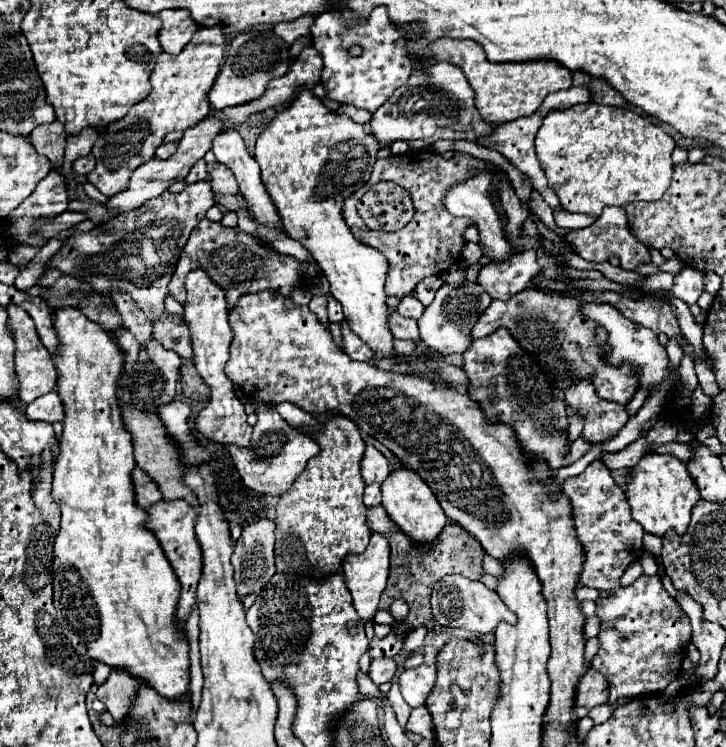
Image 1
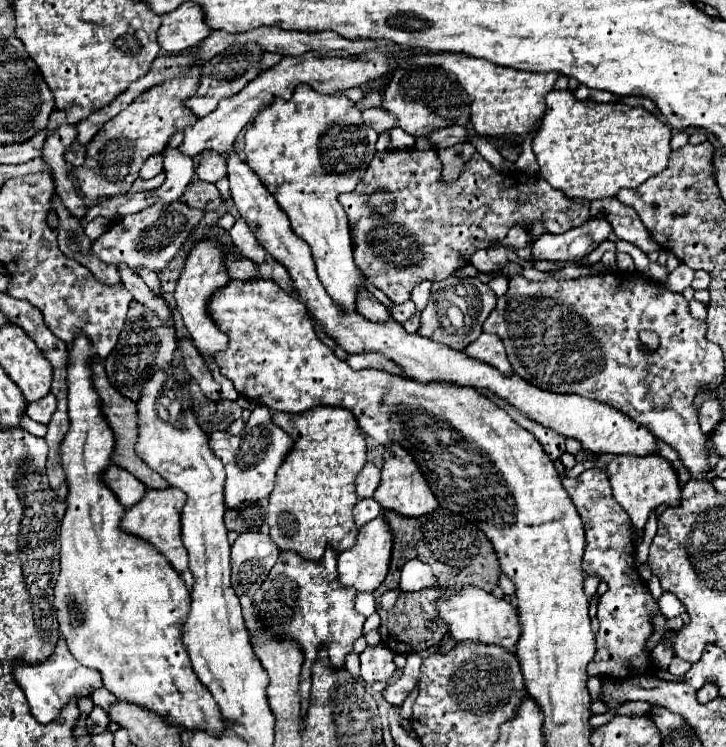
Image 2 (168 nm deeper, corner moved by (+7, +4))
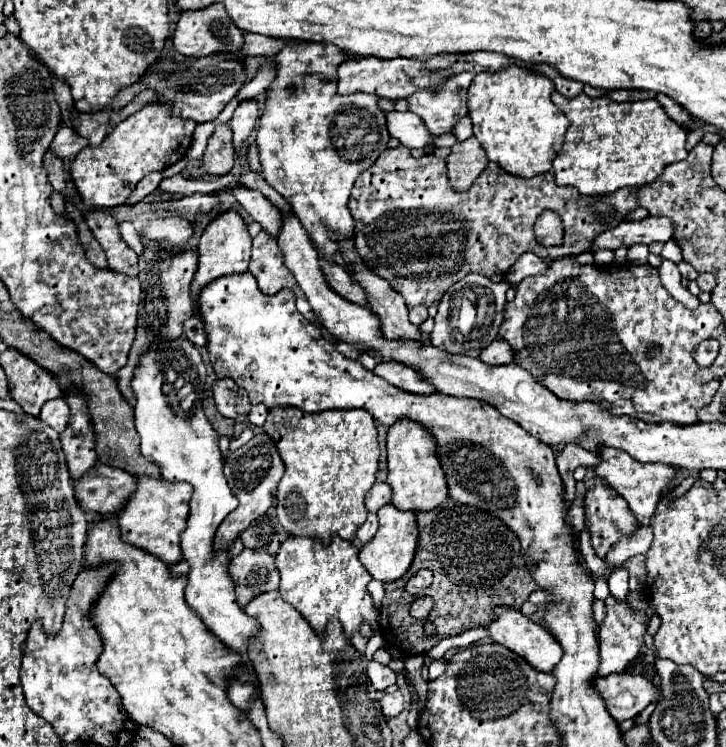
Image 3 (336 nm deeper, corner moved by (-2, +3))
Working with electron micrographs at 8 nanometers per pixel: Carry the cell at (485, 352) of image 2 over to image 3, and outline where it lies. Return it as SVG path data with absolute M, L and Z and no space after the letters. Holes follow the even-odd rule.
M495 339L489 347L481 351L479 359L489 365L509 365L513 363L513 349L505 339Z

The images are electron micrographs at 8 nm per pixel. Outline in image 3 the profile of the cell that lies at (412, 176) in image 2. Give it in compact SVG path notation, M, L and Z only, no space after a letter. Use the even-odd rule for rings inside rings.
M399 145L397 149L383 151L373 167L359 175L349 197L349 211L355 219L355 249L361 255L363 263L369 267L369 271L383 277L397 293L401 293L407 307L411 309L415 305L429 307L431 303L439 303L443 293L467 273L479 273L485 277L491 277L495 273L505 275L525 251L533 251L541 259L557 259L587 251L591 235L597 235L607 227L615 227L615 223L621 223L625 215L637 207L635 191L637 187L625 187L615 191L615 195L583 197L579 195L579 191L575 191L575 187L557 187L551 171L535 175L531 179L523 179L503 171L497 163L489 163L469 191L457 193L447 187L445 159L439 159L435 155L423 155L415 159L407 147ZM543 209L555 211L565 223L565 241L557 247L543 247L535 239L533 225Z

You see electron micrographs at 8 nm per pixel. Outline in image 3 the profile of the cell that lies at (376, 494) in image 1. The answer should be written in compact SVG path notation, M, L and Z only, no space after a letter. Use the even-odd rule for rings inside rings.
M369 513L369 515L367 515L367 521L365 521L365 523L359 527L359 531L357 531L357 539L359 539L361 543L367 543L367 539L371 539L371 535L375 535L377 527L379 527L377 515L375 515L375 513Z

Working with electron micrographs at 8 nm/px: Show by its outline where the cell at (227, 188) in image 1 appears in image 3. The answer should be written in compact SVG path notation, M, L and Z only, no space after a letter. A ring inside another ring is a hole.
M221 125L209 137L203 165L209 175L221 177L231 171L233 159L235 159L235 151L231 147L231 131L227 131L227 125Z

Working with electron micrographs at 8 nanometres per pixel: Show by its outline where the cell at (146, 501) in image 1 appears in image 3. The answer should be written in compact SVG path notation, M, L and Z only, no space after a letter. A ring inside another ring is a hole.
M99 463L87 471L87 475L83 475L79 487L75 487L75 497L79 499L81 507L89 511L115 515L127 505L135 491L137 477L123 469Z

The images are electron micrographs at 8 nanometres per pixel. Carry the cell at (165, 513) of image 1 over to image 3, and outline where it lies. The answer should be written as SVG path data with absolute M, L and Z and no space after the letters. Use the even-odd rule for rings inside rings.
M137 477L139 491L131 497L131 503L117 515L121 527L121 539L141 547L155 557L161 557L165 563L175 565L183 561L183 551L179 545L179 537L185 529L189 515L189 499L193 495L193 487L189 483L169 483L165 479Z

